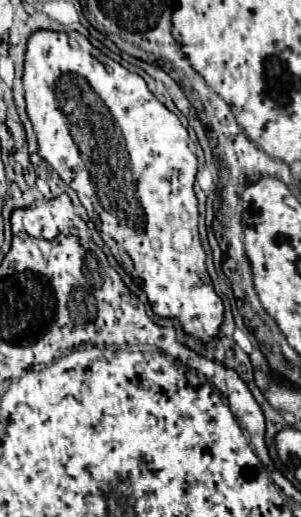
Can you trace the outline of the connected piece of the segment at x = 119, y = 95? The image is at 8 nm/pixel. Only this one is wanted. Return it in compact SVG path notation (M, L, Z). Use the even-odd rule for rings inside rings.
M35 32L27 44L23 84L27 114L39 142L39 156L77 192L111 254L147 292L151 310L157 316L179 318L187 334L209 342L217 336L223 322L223 302L213 292L205 268L205 252L197 232L197 198L193 192L197 156L189 148L189 134L179 118L149 92L139 74L107 58L79 32ZM121 252L129 254L127 262L123 262Z

